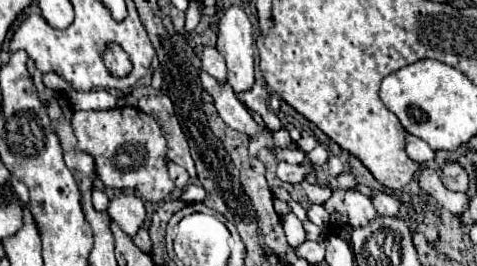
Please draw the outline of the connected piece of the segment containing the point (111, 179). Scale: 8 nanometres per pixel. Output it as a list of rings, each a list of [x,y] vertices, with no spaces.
[[[126,105],[118,109],[108,109],[108,111],[74,111],[72,117],[72,129],[78,139],[78,149],[92,155],[96,163],[96,175],[104,183],[104,187],[110,189],[130,189],[136,195],[140,195],[146,201],[162,201],[174,191],[174,183],[168,177],[166,171],[166,141],[164,135],[160,133],[158,123],[148,117],[146,113]]]

